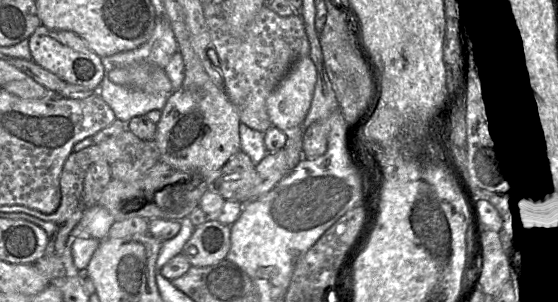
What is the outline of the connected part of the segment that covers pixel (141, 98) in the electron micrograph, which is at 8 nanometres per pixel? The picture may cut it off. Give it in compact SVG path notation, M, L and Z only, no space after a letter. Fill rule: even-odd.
M109 74L103 77L98 94L113 110L116 122L126 126L134 117L144 116L151 110L162 111L167 101L165 95L148 94L114 84Z

